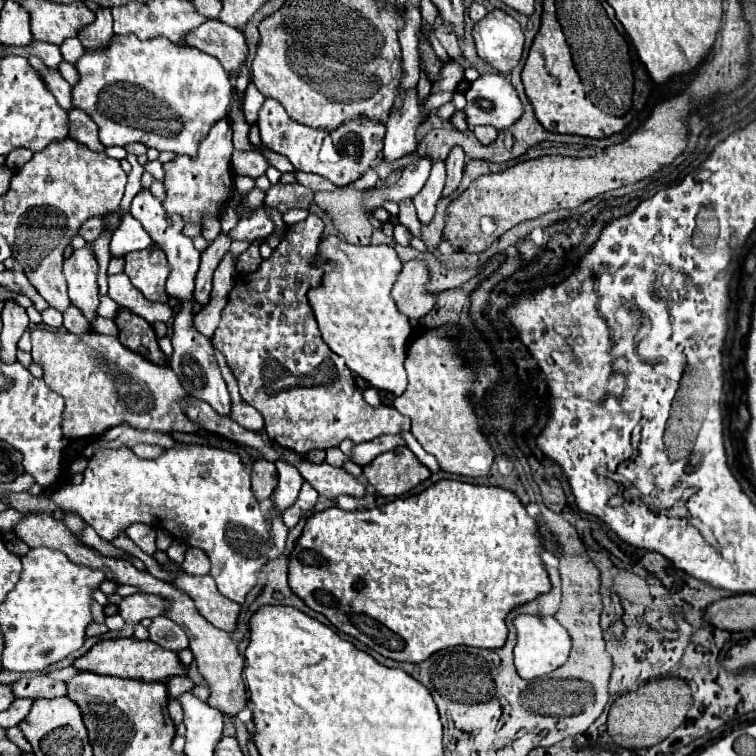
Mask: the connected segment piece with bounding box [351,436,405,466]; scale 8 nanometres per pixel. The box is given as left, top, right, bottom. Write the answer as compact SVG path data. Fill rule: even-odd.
M381 436L381 438L373 438L369 442L353 444L353 448L351 448L351 460L355 464L359 464L359 466L365 466L373 458L377 458L383 452L393 450L395 446L405 446L405 442L401 440L401 436Z

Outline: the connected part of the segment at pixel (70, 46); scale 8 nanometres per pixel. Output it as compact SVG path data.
M67 38L59 48L61 48L61 54L63 54L63 60L69 62L69 64L77 62L77 58L83 54L83 44L77 38Z

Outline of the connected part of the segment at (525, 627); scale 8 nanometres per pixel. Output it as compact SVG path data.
M519 614L513 620L513 626L517 630L517 644L515 644L515 666L517 674L525 680L543 676L553 672L557 666L565 664L569 650L571 650L571 640L565 628L559 626L559 622L553 616L533 616L533 614Z

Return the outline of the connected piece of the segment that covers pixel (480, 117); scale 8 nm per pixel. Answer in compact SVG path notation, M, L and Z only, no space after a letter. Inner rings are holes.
M481 74L465 92L465 118L469 126L495 126L507 130L521 116L521 102L507 78L501 74Z

